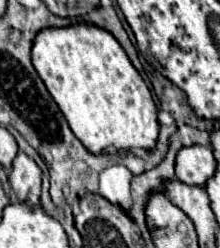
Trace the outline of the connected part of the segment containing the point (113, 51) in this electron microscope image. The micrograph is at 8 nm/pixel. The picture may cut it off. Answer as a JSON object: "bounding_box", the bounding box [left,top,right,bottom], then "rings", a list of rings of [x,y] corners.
{"bounding_box":[32,25,158,153],"rings":[[[70,25],[64,29],[42,29],[32,47],[32,63],[48,87],[50,95],[64,113],[72,133],[90,153],[104,153],[108,147],[116,151],[152,151],[158,141],[158,107],[140,73],[130,63],[128,55],[112,33],[94,25]]]}

